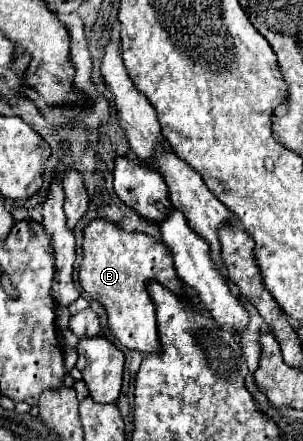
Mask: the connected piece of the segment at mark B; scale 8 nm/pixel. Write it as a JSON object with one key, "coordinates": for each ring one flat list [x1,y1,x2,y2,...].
{"coordinates":[[94,219,84,229,80,285,88,297,96,299,106,309,108,327,116,335,120,345,144,355,162,351,156,329,154,303,146,289,150,281,158,281,174,293,182,291,184,297,180,277,174,271,172,253,168,253,164,243,144,233,126,233,124,229,118,229,116,225,102,219]]}

